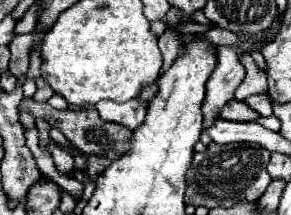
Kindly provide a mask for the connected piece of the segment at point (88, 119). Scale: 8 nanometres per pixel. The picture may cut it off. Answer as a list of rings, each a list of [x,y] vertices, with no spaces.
[[[22,98],[22,102],[18,104],[20,112],[30,112],[34,118],[46,118],[46,122],[54,128],[58,128],[70,144],[74,144],[78,150],[82,150],[84,154],[102,154],[110,160],[118,158],[122,152],[126,152],[128,140],[130,140],[130,130],[122,124],[114,124],[114,122],[106,122],[100,118],[96,108],[82,108],[82,110],[54,110],[52,106],[48,106],[46,102],[36,102],[34,98]]]

